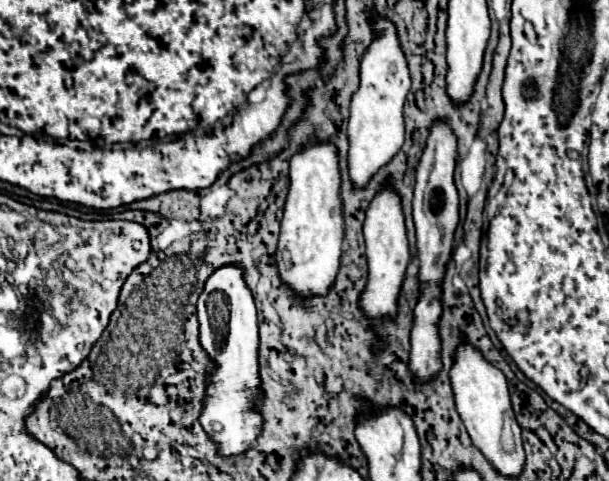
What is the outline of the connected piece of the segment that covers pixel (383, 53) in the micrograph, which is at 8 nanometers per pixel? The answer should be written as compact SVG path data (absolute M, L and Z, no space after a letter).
M377 16L373 28L377 30L377 36L361 60L361 86L353 94L351 116L347 124L349 178L353 182L353 188L359 190L365 188L369 180L377 174L377 170L389 164L403 146L405 140L403 106L405 106L405 96L411 88L407 62L399 48L393 24Z

